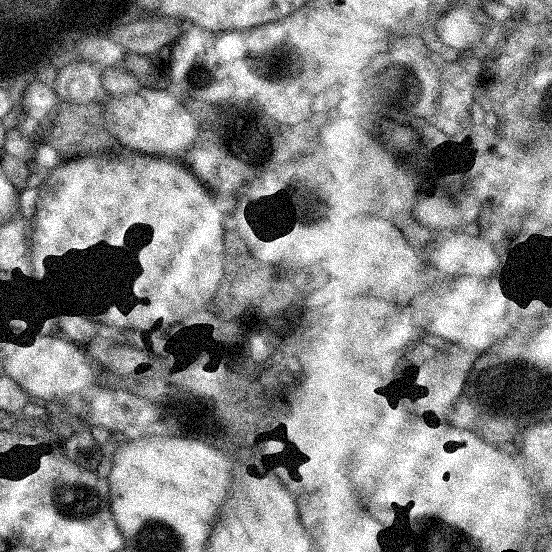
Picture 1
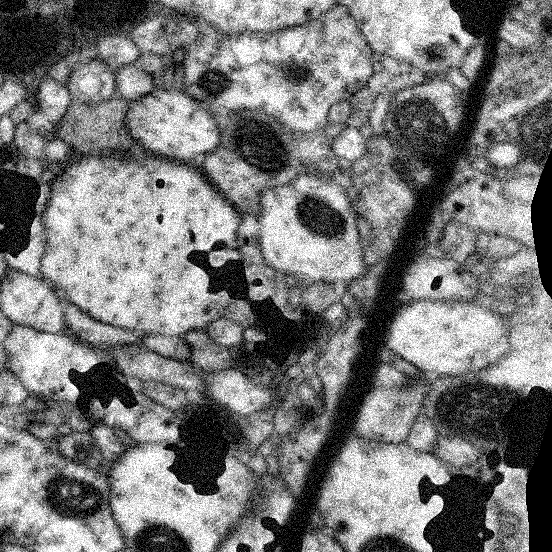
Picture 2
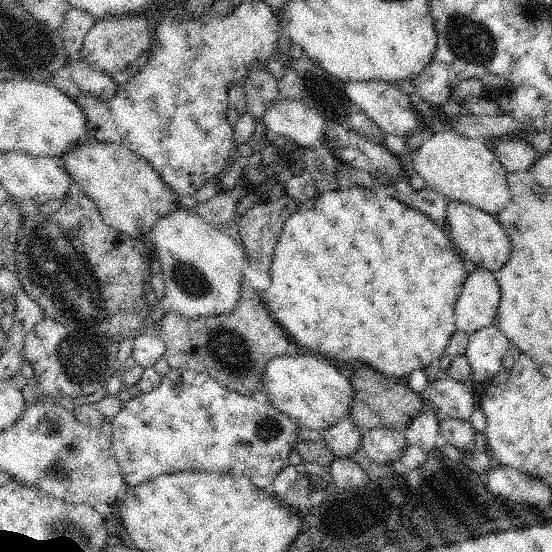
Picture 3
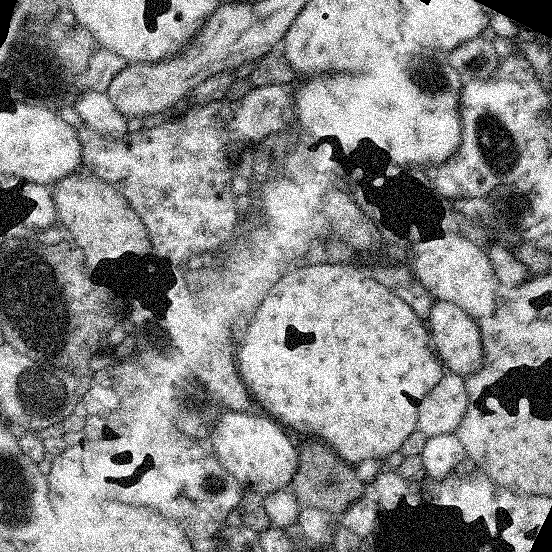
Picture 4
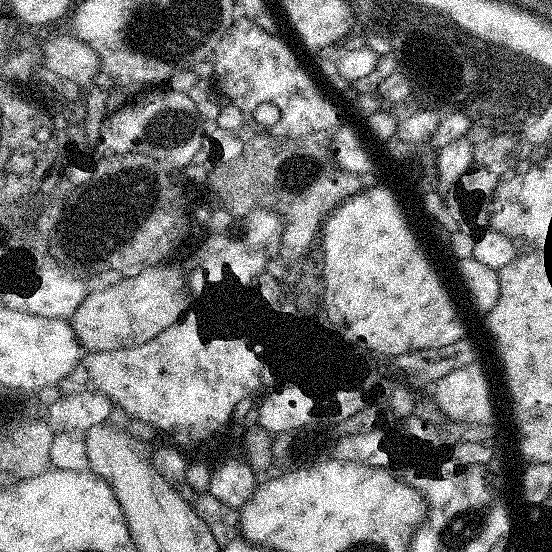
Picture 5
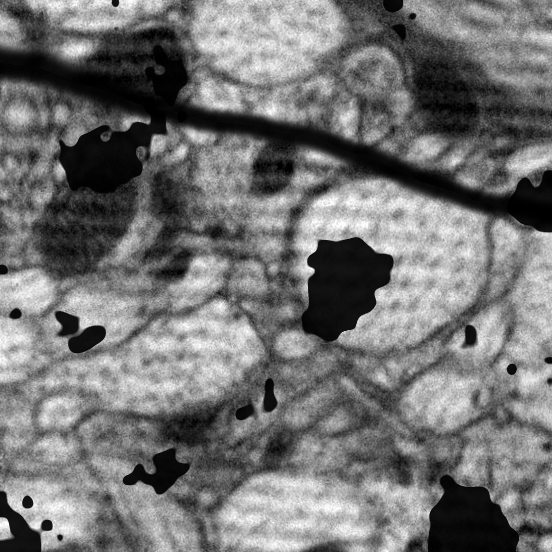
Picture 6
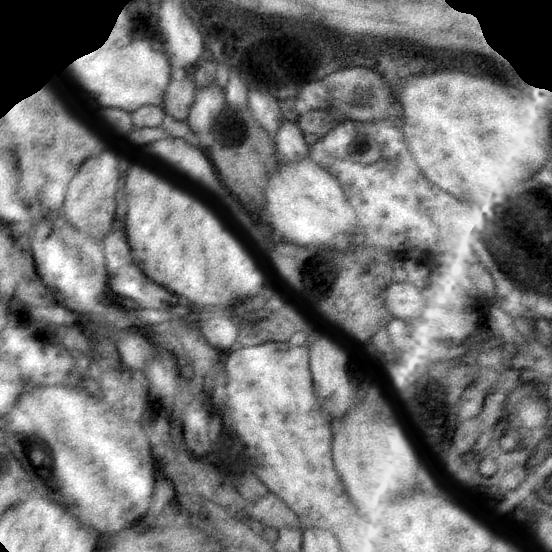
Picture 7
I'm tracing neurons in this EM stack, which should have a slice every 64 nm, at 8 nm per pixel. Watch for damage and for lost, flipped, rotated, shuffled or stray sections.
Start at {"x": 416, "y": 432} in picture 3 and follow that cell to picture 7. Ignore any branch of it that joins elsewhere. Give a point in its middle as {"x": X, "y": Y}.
{"x": 209, "y": 104}

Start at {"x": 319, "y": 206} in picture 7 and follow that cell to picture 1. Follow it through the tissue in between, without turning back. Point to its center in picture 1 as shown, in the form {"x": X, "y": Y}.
{"x": 145, "y": 120}

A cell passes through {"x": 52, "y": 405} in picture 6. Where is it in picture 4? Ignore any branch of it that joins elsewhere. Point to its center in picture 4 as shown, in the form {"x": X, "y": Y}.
{"x": 95, "y": 107}

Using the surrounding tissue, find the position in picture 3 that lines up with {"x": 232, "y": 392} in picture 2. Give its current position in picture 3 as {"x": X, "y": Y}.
{"x": 313, "y": 130}

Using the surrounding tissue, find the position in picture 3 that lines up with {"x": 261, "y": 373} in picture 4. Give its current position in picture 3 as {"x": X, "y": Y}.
{"x": 288, "y": 308}

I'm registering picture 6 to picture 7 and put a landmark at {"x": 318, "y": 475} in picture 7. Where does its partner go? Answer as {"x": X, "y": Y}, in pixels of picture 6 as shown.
{"x": 116, "y": 366}

